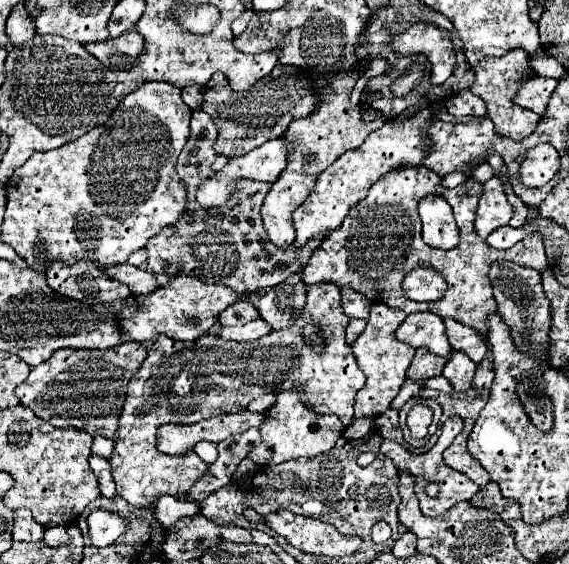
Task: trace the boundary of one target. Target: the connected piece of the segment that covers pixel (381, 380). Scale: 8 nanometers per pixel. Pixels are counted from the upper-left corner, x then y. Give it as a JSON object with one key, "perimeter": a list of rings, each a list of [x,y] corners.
{"perimeter":[[[376,303],[372,305],[370,319],[364,333],[352,343],[356,363],[366,375],[366,385],[356,395],[354,419],[360,419],[360,417],[378,419],[390,407],[392,399],[398,395],[400,385],[406,379],[406,369],[414,357],[414,347],[408,347],[406,343],[398,343],[394,337],[394,331],[404,321],[404,317],[406,317],[404,311],[390,309],[384,303]]]}

